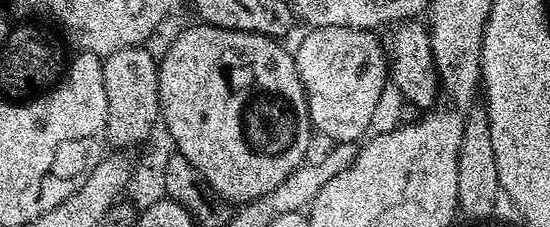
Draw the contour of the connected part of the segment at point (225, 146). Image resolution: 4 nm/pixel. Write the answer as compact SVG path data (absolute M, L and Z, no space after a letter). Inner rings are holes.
M197 24L189 30L184 30L172 43L168 46L164 58L159 59L160 79L158 80L158 88L160 89L160 113L162 115L162 126L168 129L168 134L172 137L175 149L182 156L186 156L186 160L190 160L190 164L194 164L194 168L200 173L205 183L212 187L212 191L219 194L221 198L233 203L243 204L252 202L258 196L262 196L266 192L270 192L270 188L278 188L278 184L282 184L286 180L286 176L290 176L298 169L305 165L308 154L308 145L314 139L314 131L312 121L310 120L310 112L306 104L306 96L302 88L302 80L298 76L298 68L296 67L296 59L291 53L288 54L279 46L280 42L275 37L268 37L264 34L256 34L250 31L240 30L224 30L222 27L209 26L205 24Z

